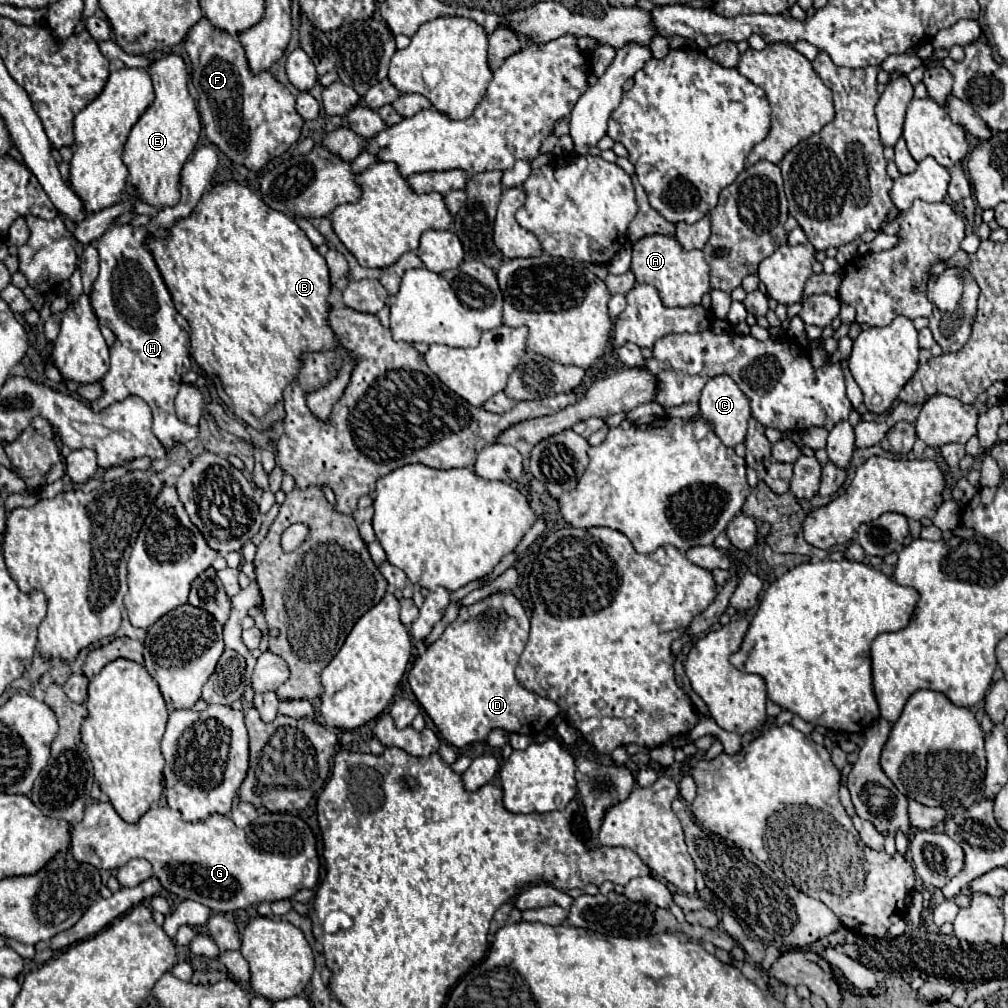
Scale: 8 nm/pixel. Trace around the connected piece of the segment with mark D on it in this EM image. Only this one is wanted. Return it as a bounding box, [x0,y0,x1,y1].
[409,594,559,748]

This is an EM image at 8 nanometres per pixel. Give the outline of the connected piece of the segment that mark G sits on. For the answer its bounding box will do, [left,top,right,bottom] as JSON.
[71,802,319,912]

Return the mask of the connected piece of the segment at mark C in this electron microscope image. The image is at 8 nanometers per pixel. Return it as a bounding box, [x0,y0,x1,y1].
[697,374,751,448]

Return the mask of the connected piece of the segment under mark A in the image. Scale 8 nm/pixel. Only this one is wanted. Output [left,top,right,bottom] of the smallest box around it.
[631,234,711,308]

